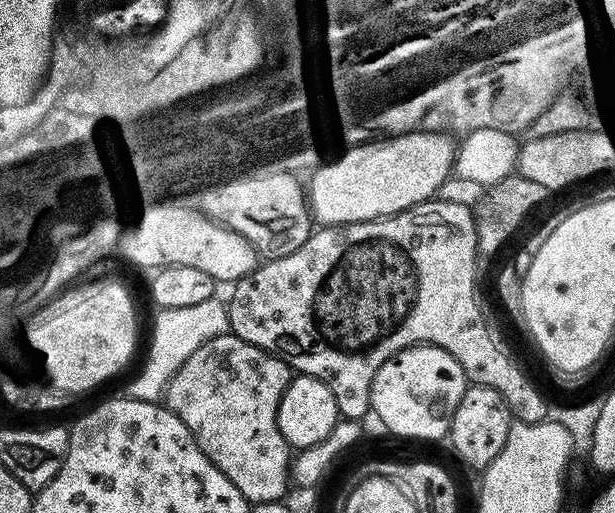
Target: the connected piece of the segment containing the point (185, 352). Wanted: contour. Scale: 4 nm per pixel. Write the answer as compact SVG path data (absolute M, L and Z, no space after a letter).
M213 298L197 305L181 308L161 307L152 324L152 345L148 348L148 361L136 376L136 381L126 388L133 400L159 401L165 395L168 383L177 370L206 342L229 331L228 310L225 301Z

